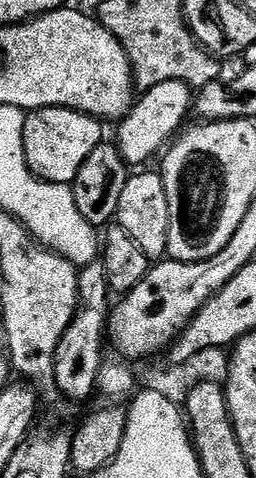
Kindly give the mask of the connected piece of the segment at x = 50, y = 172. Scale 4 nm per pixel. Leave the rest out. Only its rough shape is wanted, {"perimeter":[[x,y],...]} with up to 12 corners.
{"perimeter":[[31,110],[24,154],[33,177],[71,185],[105,140],[97,118]]}

